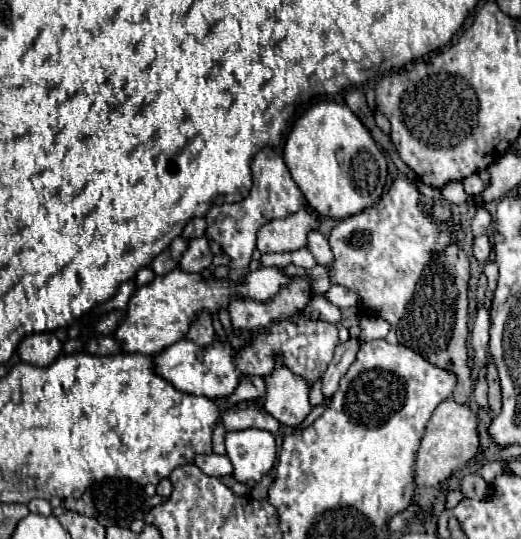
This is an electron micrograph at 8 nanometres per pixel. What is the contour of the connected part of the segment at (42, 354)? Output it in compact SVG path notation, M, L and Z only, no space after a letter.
M53 332L29 334L25 336L25 340L21 340L17 352L23 362L35 366L49 366L61 354L61 342Z

